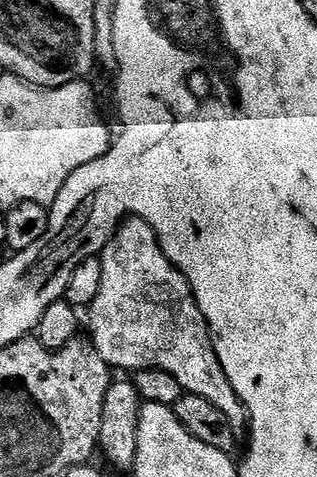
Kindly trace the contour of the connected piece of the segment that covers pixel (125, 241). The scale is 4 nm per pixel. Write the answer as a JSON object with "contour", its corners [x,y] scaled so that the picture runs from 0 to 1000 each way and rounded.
{"contour":[[[410,455],[391,461],[382,470],[382,478],[356,491],[353,505],[347,505],[328,526],[319,528],[312,541],[325,556],[325,589],[312,595],[312,623],[300,623],[293,642],[278,646],[274,652],[274,686],[293,692],[287,717],[312,740],[312,748],[325,748],[325,753],[344,761],[347,771],[366,774],[372,780],[382,776],[382,782],[429,782],[451,774],[514,774],[527,782],[539,782],[539,790],[552,790],[552,799],[565,799],[565,807],[577,807],[577,816],[593,826],[612,828],[615,832],[640,832],[640,841],[666,841],[666,849],[678,849],[678,857],[691,857],[691,866],[703,866],[703,874],[738,883],[770,881],[779,870],[773,851],[754,841],[754,832],[741,824],[741,816],[729,807],[729,799],[716,790],[703,765],[691,761],[691,748],[672,730],[672,702],[659,694],[659,683],[647,679],[647,667],[628,648],[628,639],[615,631],[603,597],[590,589],[590,581],[577,581],[577,572],[568,564],[514,530],[489,480],[476,480],[476,472],[464,472],[464,463],[451,463],[448,459]]]}

